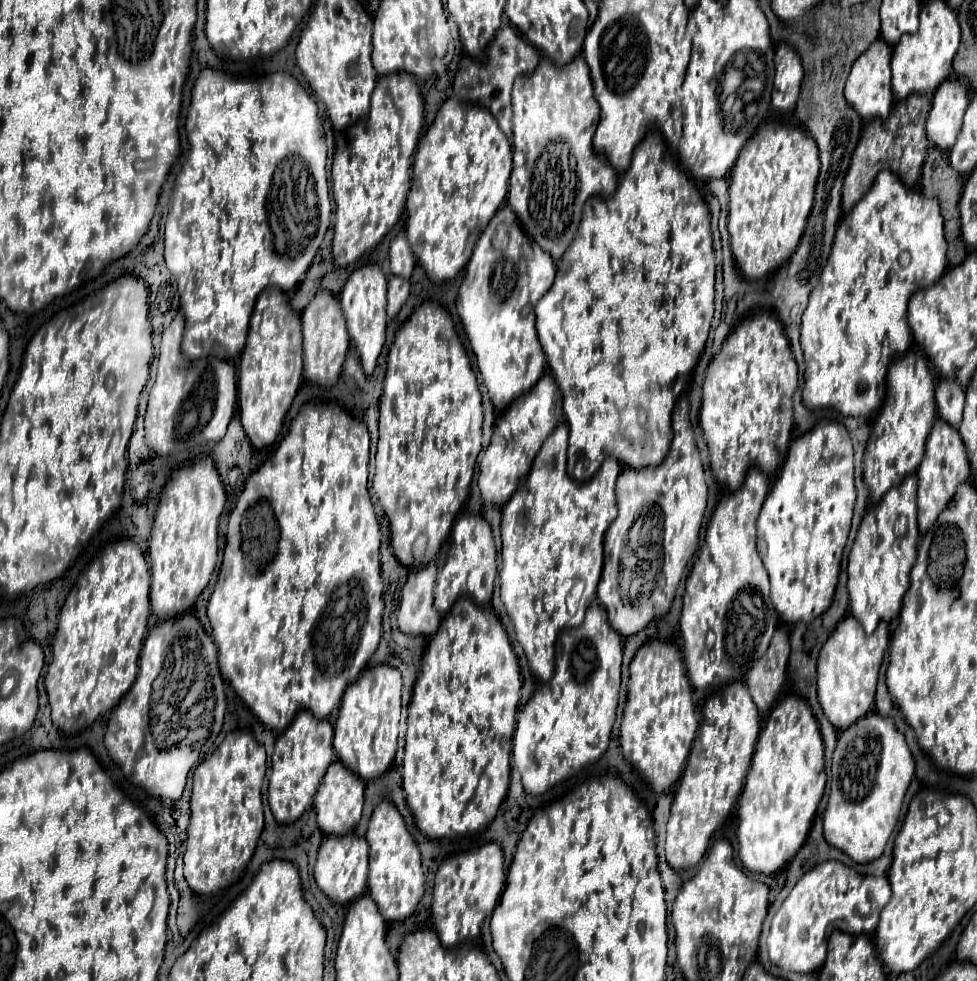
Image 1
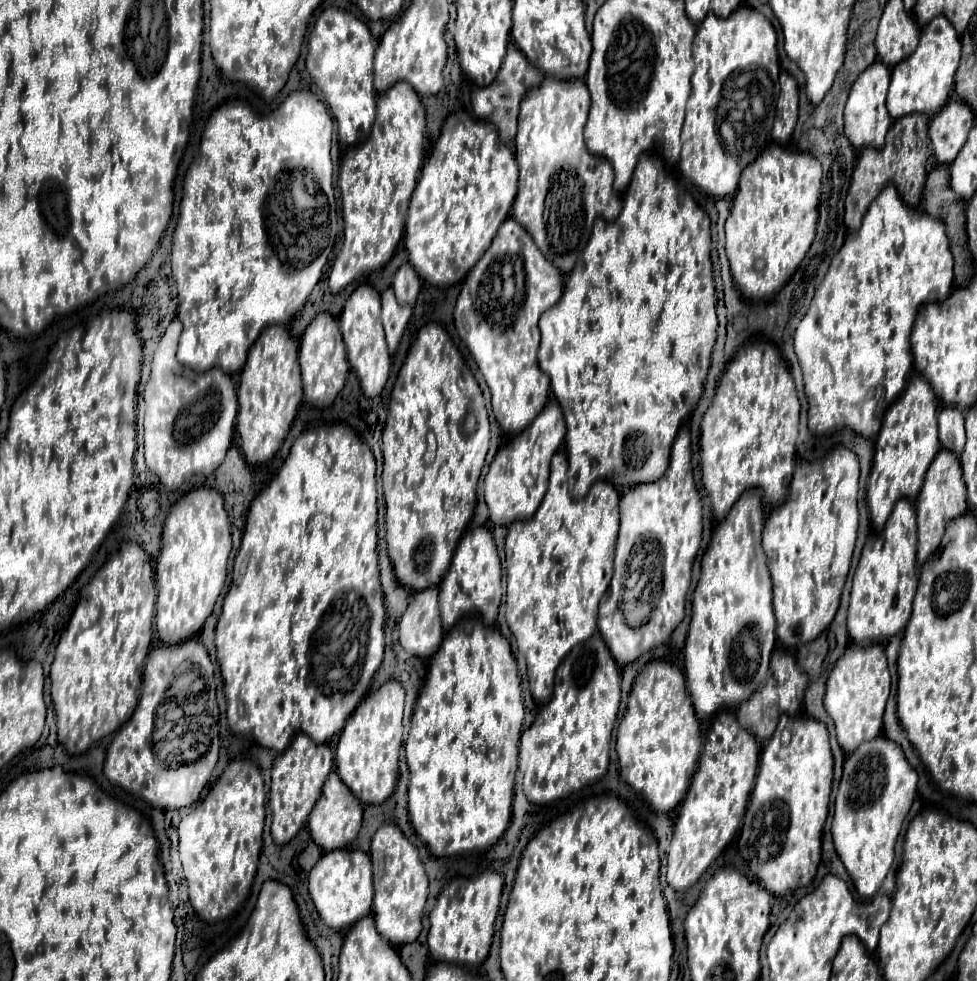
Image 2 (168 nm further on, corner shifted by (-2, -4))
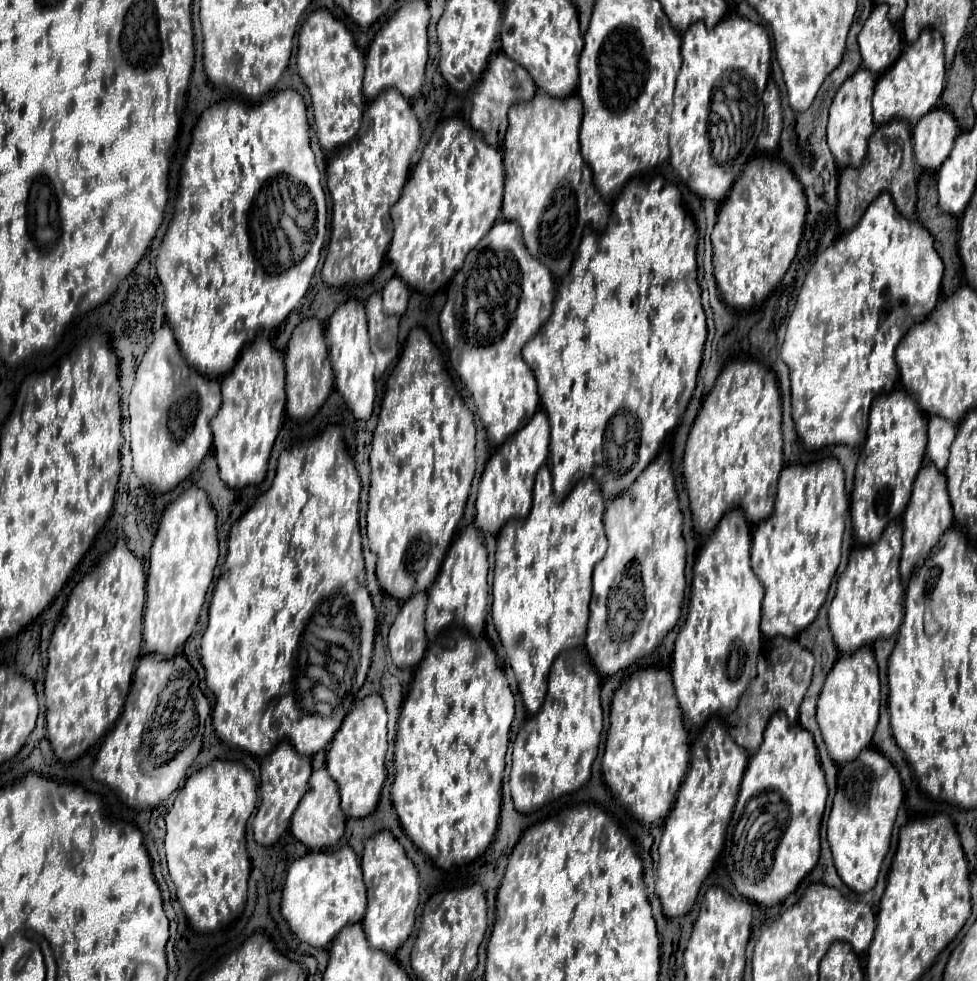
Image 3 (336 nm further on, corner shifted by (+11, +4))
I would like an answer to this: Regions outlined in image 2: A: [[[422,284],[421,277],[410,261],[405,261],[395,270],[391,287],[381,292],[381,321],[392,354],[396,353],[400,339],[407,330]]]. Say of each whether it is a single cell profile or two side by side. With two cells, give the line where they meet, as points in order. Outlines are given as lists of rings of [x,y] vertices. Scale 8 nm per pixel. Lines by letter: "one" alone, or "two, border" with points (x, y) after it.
A: two, border (391, 286), (395, 297), (400, 302), (405, 302), (412, 307)

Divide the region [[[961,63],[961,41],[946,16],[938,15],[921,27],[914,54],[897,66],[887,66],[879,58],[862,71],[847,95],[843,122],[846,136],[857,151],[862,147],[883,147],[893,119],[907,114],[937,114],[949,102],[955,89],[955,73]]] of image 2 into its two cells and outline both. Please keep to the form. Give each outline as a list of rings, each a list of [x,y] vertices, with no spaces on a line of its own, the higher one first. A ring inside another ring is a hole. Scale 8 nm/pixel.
[[[938,15],[921,27],[919,44],[914,54],[897,66],[891,67],[891,79],[887,94],[887,110],[892,119],[907,114],[937,114],[949,102],[955,89],[955,73],[961,63],[961,41],[956,29],[946,16]]]
[[[877,58],[871,66],[860,73],[849,90],[843,114],[844,129],[858,152],[865,146],[883,147],[886,133],[893,123],[886,104],[890,79],[891,66],[887,66]]]

